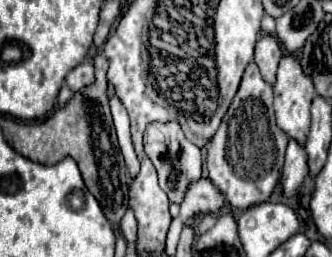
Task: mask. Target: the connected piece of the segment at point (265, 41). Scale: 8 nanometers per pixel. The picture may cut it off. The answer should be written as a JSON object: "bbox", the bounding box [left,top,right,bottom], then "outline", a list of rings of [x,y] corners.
{"bbox":[254,36,284,86],"outline":[[[260,36],[260,40],[256,42],[256,52],[254,52],[254,62],[260,68],[262,78],[272,86],[276,82],[276,68],[280,58],[284,56],[282,46],[278,46],[278,40],[274,36]]]}

